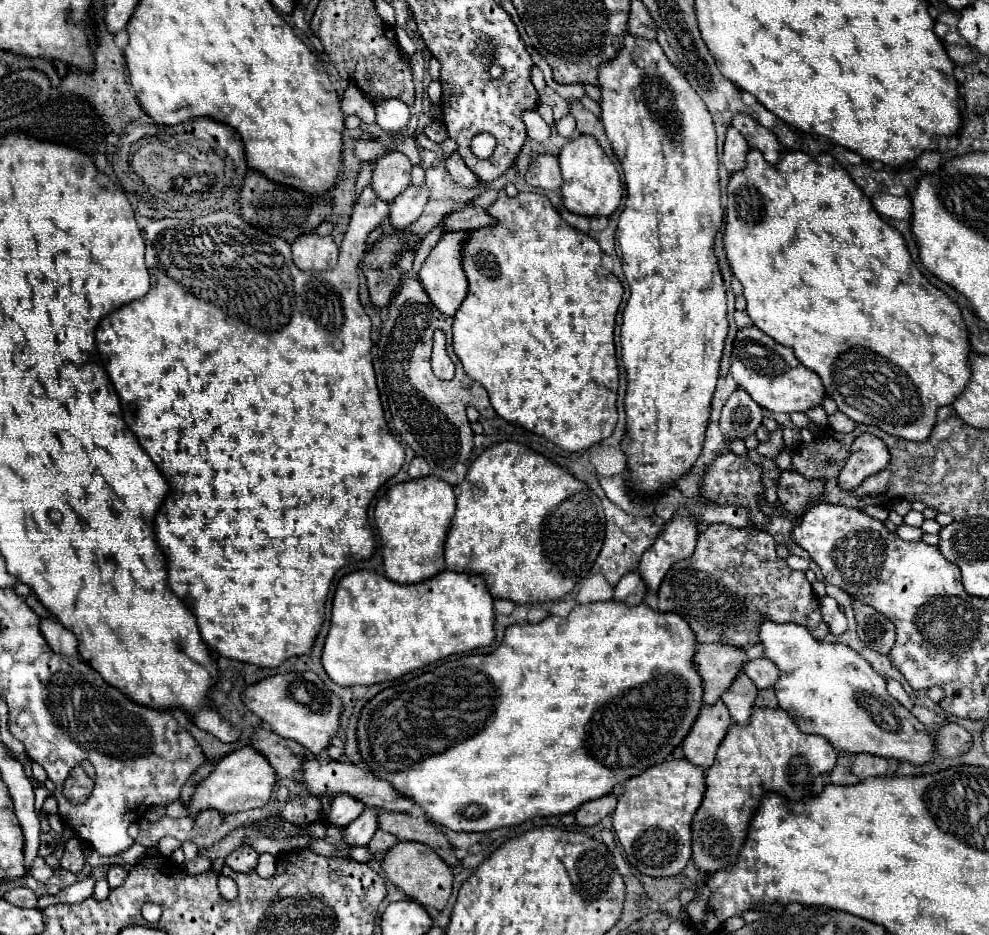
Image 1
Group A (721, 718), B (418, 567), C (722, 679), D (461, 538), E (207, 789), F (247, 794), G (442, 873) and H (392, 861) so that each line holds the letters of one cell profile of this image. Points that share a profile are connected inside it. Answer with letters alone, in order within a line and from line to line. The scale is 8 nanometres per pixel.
A
B
C
D
E F
G H

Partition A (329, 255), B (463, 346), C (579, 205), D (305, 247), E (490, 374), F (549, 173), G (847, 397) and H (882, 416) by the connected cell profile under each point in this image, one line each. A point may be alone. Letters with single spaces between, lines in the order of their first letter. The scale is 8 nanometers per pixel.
A D
B E
C
F
G H

